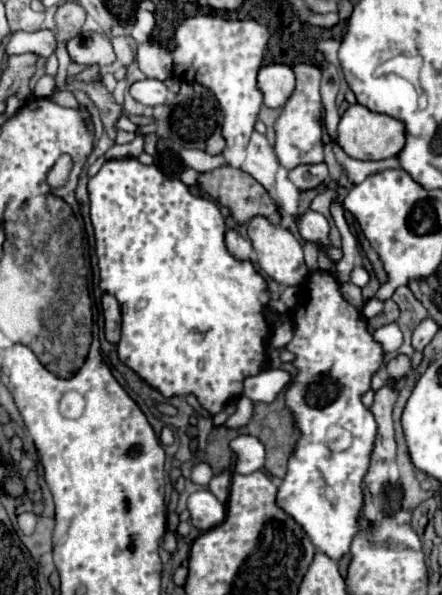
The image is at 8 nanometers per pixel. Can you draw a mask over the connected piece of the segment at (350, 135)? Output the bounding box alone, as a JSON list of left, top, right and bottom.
[338,105,406,159]

